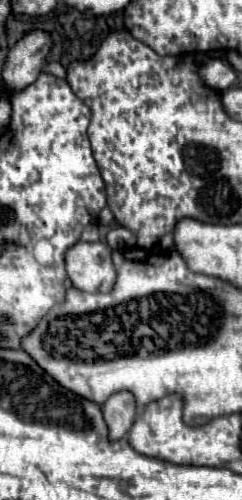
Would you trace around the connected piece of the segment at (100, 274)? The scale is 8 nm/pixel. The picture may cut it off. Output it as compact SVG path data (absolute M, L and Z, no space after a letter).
M78 241L66 251L66 273L74 287L80 291L110 291L114 285L114 265L110 257L110 247L102 241L84 243Z

